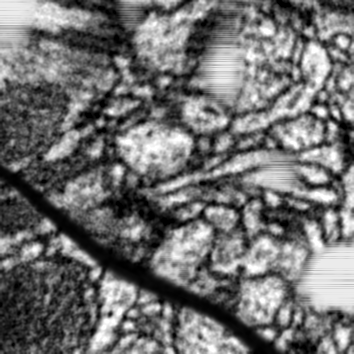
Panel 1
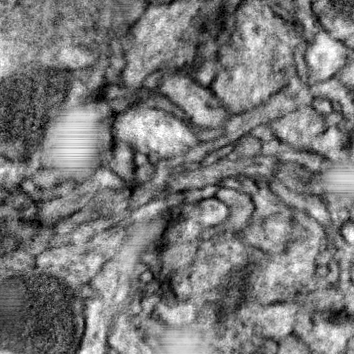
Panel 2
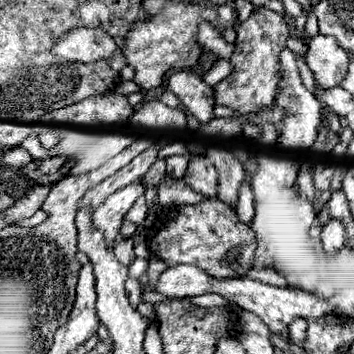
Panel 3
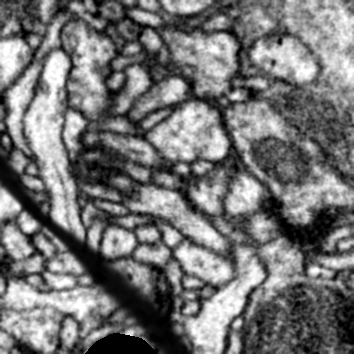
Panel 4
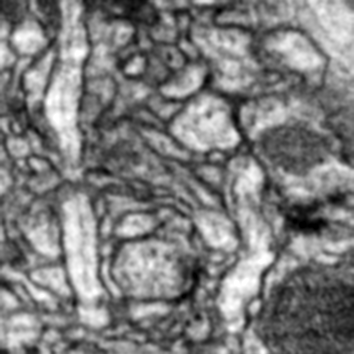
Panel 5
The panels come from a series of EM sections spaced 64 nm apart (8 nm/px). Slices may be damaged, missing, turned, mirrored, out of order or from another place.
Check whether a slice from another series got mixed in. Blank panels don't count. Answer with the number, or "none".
none

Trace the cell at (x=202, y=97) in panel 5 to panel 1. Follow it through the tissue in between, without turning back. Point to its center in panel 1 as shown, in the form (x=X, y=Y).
(x=150, y=147)

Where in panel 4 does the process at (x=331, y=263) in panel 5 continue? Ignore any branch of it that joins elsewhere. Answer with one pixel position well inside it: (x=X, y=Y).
(x=315, y=272)

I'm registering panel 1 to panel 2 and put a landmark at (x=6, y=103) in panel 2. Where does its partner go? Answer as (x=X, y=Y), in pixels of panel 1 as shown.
(x=0, y=126)

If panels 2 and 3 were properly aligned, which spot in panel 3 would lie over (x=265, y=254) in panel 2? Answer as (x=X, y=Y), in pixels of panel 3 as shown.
(x=256, y=232)

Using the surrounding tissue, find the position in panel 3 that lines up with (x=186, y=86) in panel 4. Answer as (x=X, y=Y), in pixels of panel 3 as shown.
(x=165, y=78)

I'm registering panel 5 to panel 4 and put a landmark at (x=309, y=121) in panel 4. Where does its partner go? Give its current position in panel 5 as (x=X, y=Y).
(x=320, y=108)

